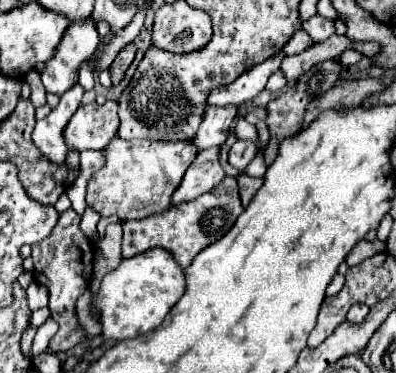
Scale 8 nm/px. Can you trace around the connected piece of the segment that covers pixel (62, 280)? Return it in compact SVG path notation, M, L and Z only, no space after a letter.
M67 209L65 213L59 215L59 221L53 227L51 235L45 237L43 243L31 245L31 249L33 249L31 257L35 261L35 279L47 287L49 311L51 311L51 317L59 323L59 331L55 333L55 337L49 343L49 349L53 353L59 353L59 351L63 353L63 351L75 347L77 343L85 341L77 315L75 315L75 301L89 287L89 279L91 279L91 271L93 271L93 245L83 235L79 221L81 221L81 217L73 209Z

